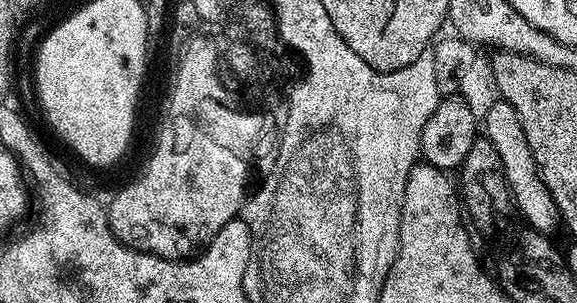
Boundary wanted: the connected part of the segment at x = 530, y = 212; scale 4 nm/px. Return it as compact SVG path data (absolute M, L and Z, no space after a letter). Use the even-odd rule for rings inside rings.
M498 98L497 102L487 109L483 116L483 135L495 145L499 153L499 161L503 161L503 173L507 177L512 206L526 219L532 230L553 233L559 227L557 206L547 189L547 185L537 172L535 157L527 145L527 137L523 133L523 125L519 125L517 111L506 99Z

